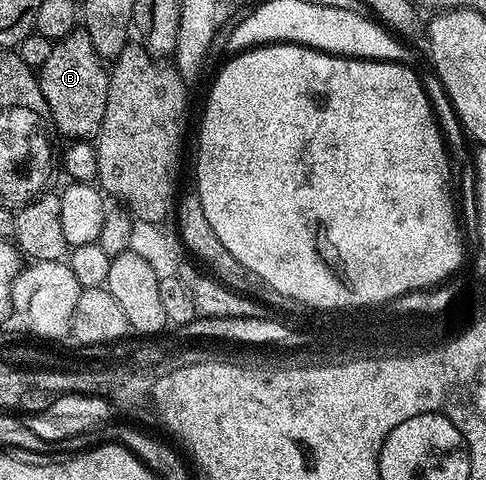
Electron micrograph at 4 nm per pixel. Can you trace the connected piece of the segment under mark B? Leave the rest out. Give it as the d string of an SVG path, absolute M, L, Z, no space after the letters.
M83 26L72 28L70 34L53 43L50 58L38 69L38 79L42 98L46 98L50 124L55 131L57 128L72 142L88 142L100 133L102 118L106 114L108 73L109 69L97 56L90 34Z

